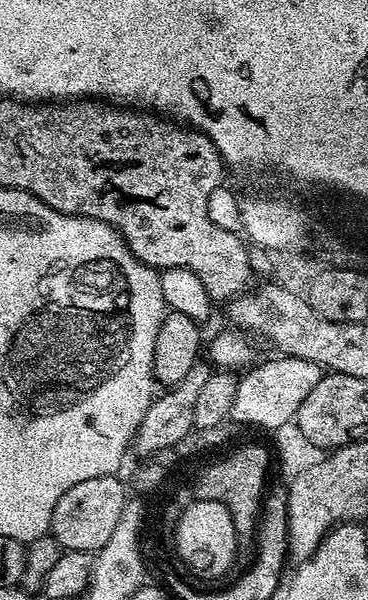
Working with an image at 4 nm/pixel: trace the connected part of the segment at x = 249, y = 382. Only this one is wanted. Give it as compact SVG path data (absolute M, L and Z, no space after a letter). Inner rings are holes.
M277 355L276 360L264 360L260 365L249 367L243 373L236 397L230 400L231 419L244 424L257 424L260 428L273 430L283 423L295 421L296 412L306 402L306 394L318 386L322 368L300 357Z

